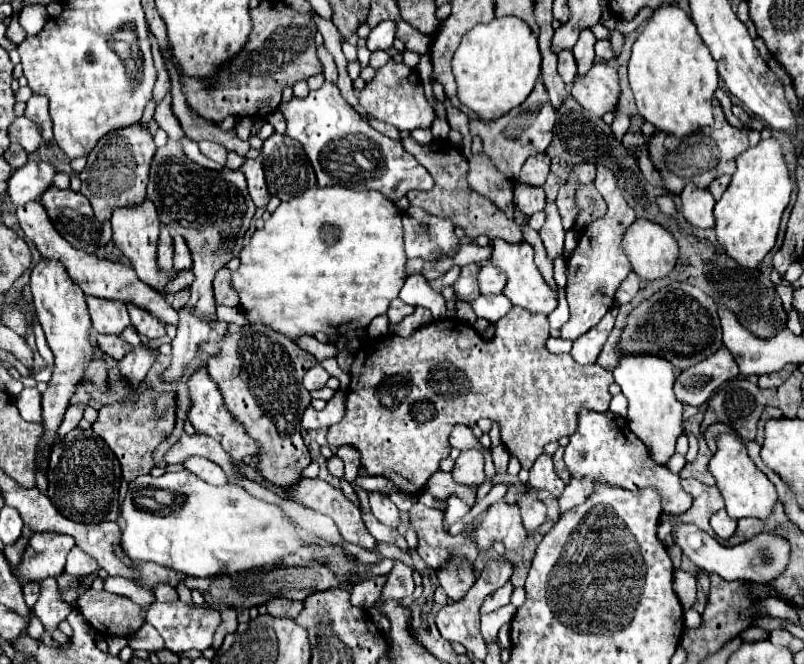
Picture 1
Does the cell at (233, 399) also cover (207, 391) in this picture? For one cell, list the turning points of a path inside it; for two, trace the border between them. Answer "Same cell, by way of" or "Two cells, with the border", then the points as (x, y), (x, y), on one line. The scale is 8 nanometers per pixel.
Two cells, with the border (206, 370), (221, 391), (226, 409), (234, 416), (237, 422), (244, 426), (245, 432), (248, 433), (253, 442), (259, 444), (259, 448)

